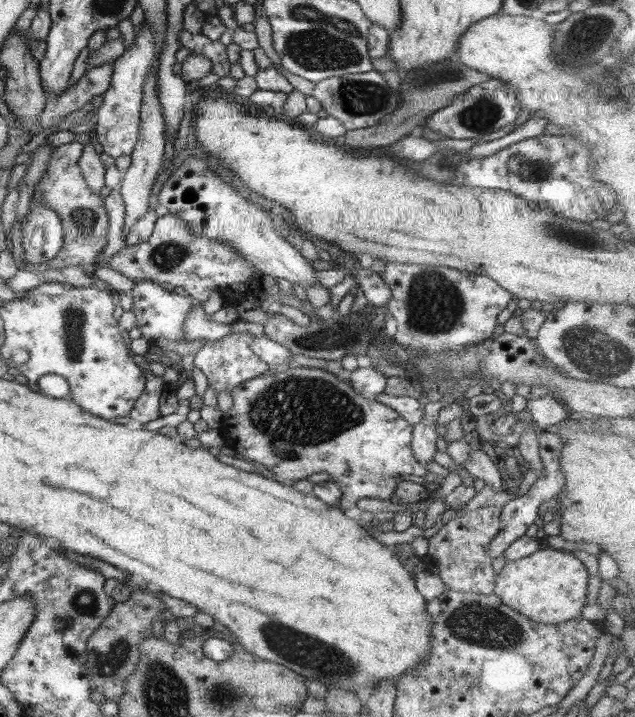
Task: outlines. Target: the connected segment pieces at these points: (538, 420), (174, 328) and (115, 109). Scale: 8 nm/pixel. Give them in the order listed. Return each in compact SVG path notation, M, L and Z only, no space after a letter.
M547 394L542 398L530 398L526 402L526 408L532 416L532 422L543 429L562 423L571 416L568 407L564 406L563 402L560 402L552 394Z
M134 280L134 288L130 291L133 298L131 311L136 317L136 328L142 333L142 338L146 338L154 346L158 342L164 345L180 341L183 338L183 324L187 314L193 307L193 302L184 295L167 291L161 285L149 280Z
M146 20L142 23L135 39L132 48L128 48L120 58L113 62L110 86L101 94L102 105L95 112L95 127L92 135L95 135L102 144L104 152L115 159L123 154L131 154L138 142L143 86L156 55L155 34L151 29L151 24Z

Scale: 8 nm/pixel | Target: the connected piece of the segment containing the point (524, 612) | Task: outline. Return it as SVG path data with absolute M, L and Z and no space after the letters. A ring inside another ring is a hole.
M550 546L520 560L508 560L495 578L493 593L502 604L534 622L560 624L576 618L587 605L588 579L589 572L572 552Z

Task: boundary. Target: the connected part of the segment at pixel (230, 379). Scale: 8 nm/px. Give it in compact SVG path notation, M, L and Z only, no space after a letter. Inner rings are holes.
M228 333L224 338L215 341L206 341L200 348L200 351L194 356L193 366L200 368L200 370L207 376L208 387L216 390L216 393L231 392L232 389L243 384L245 380L252 380L256 377L262 376L269 370L269 364L264 362L251 347L253 336L250 333Z

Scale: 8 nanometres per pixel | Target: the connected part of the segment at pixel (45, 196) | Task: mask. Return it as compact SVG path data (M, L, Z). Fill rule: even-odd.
M79 141L62 144L52 151L43 177L36 183L31 192L31 203L47 204L62 221L63 245L61 251L44 266L48 269L62 269L77 266L83 269L94 268L99 262L98 256L108 244L109 220L101 196L96 196L88 189L78 160L85 145Z

